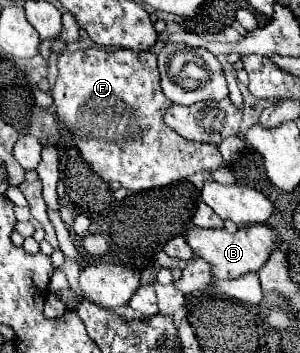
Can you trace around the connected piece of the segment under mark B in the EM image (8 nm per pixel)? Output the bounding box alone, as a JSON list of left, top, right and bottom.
[186,225,280,279]

